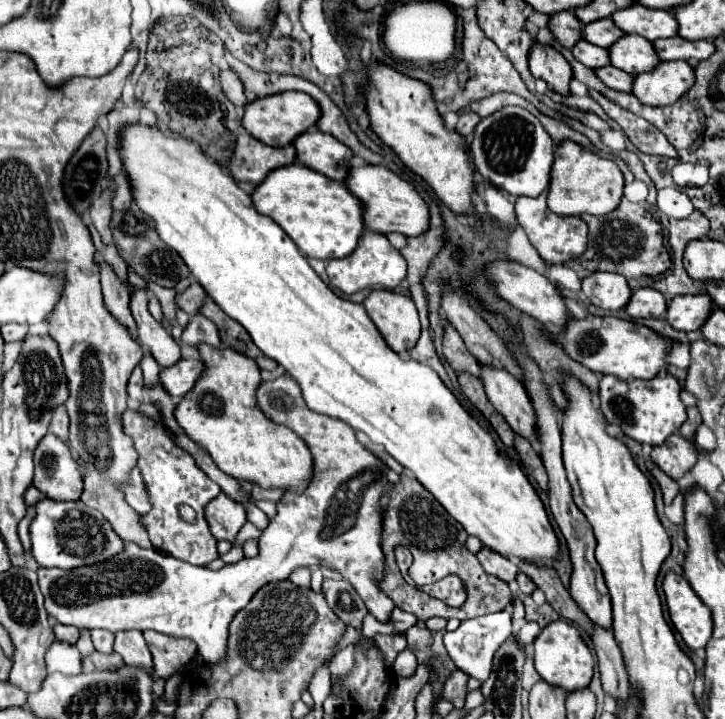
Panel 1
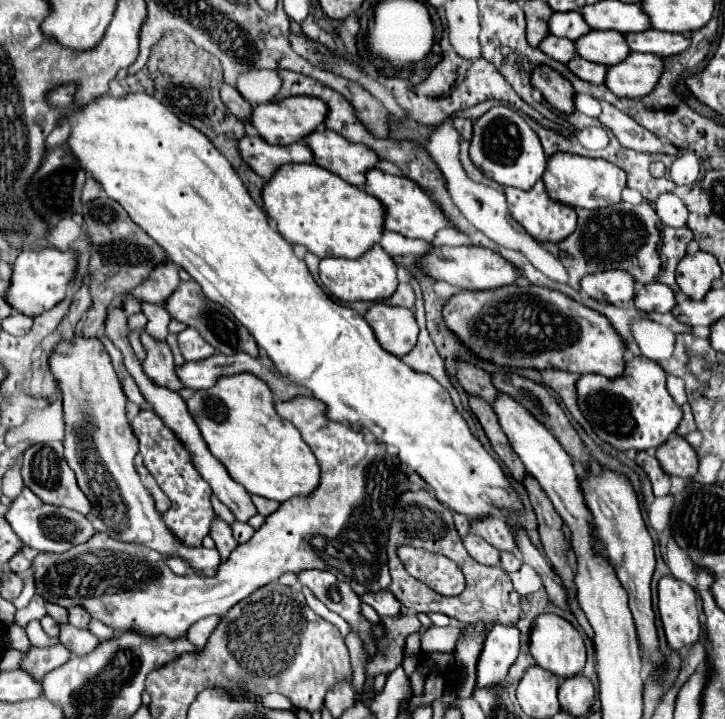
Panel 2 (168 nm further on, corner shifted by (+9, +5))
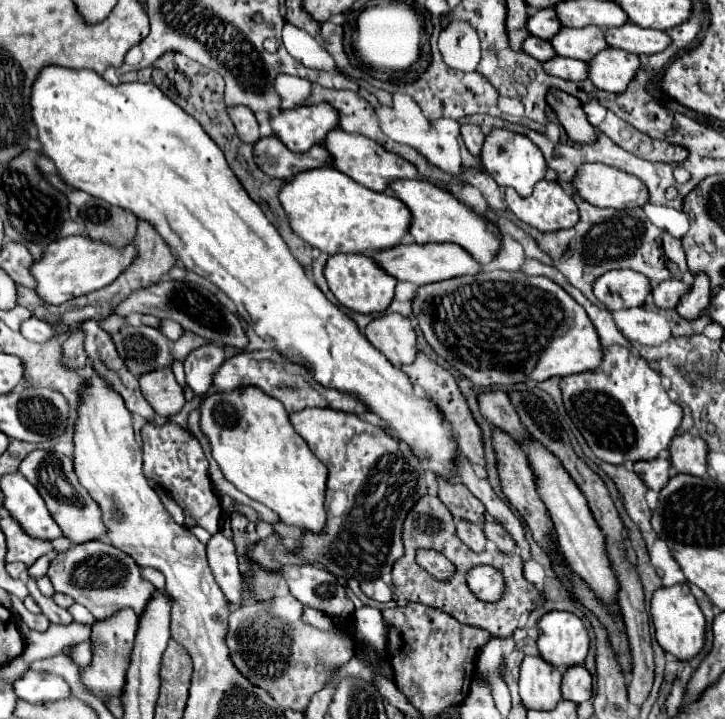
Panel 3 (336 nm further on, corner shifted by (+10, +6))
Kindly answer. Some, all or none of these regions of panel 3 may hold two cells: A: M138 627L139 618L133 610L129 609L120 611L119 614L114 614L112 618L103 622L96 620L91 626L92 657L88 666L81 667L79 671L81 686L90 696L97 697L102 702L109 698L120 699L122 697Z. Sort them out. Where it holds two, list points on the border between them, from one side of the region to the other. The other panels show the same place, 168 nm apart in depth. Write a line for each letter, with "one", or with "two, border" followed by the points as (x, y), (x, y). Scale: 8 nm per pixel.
A: one

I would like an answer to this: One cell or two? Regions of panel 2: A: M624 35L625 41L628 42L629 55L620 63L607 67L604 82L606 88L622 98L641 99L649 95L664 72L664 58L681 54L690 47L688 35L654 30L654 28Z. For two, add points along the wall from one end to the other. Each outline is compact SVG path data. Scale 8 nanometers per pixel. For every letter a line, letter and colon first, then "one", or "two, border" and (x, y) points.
A: two, border (630, 51), (650, 52), (663, 59)

